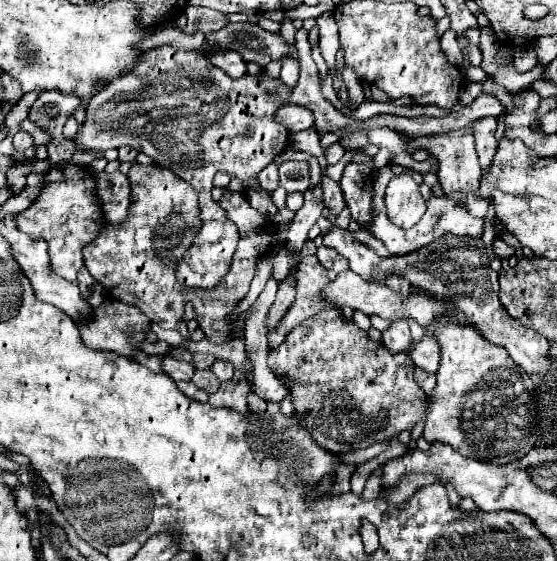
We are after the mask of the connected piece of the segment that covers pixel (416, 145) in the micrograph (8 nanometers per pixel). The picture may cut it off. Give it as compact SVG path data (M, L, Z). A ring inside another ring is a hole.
M466 127L466 129L460 129L460 131L446 133L446 135L421 136L412 139L404 151L411 155L416 152L417 149L425 149L425 147L430 151L430 155L434 155L434 157L440 161L438 179L440 179L440 185L444 187L446 197L450 197L450 199L456 201L456 203L462 203L462 199L464 199L466 195L476 195L476 191L478 191L478 181L480 181L482 171L480 171L478 157L476 157L474 137L472 137L472 131L470 131L468 127Z

